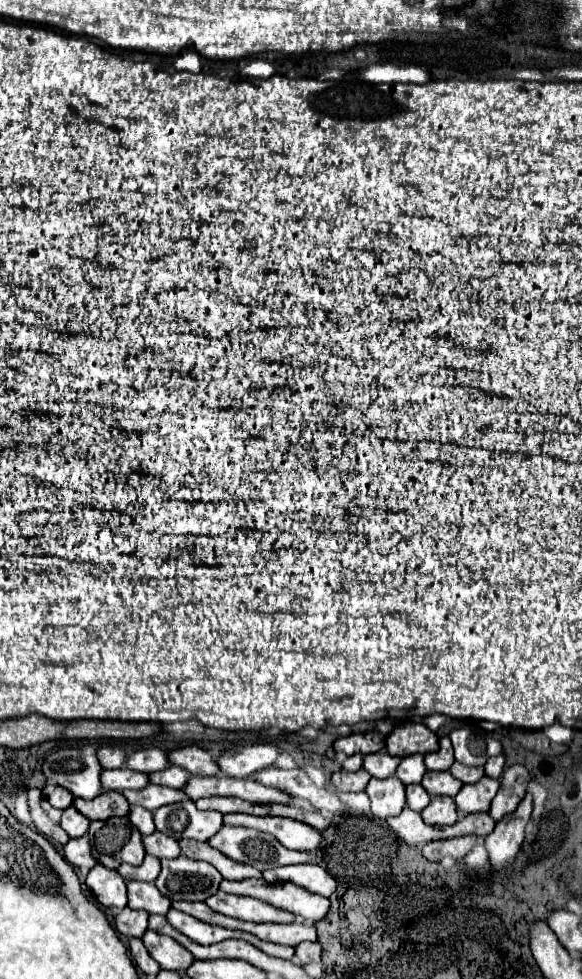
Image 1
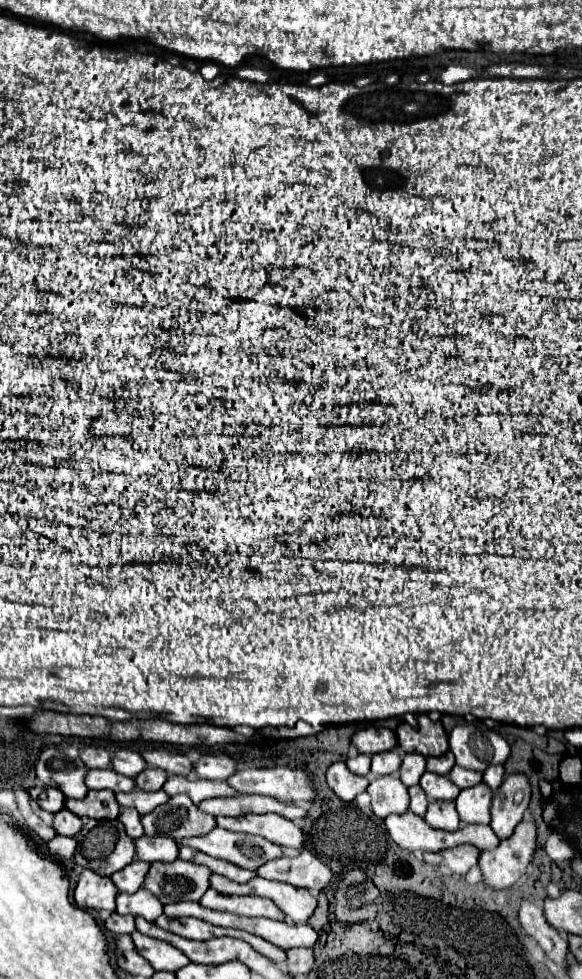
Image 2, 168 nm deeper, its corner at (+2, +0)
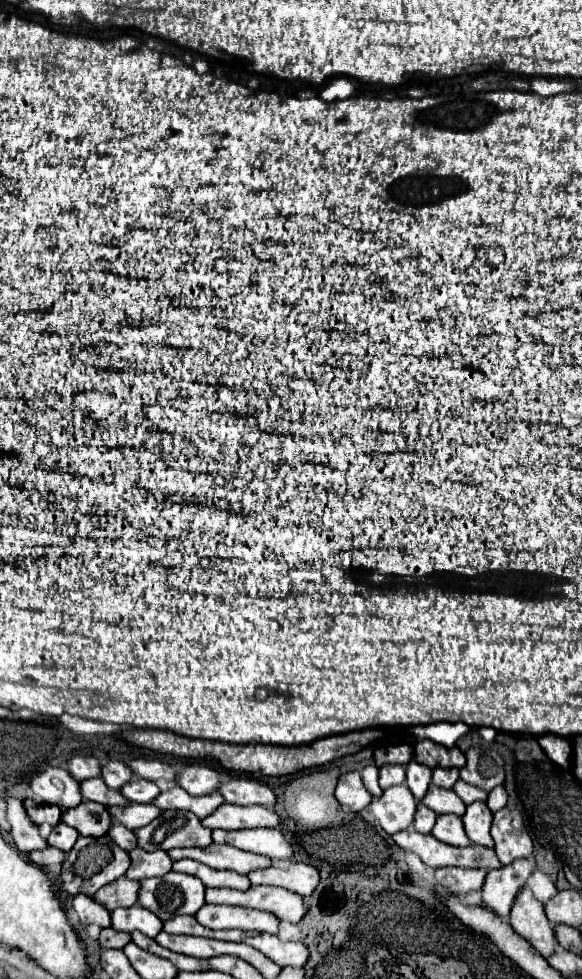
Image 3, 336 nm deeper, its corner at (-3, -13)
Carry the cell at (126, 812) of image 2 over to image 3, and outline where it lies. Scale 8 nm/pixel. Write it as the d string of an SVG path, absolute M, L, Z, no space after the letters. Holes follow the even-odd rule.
M112 823L108 833L106 833L106 837L112 843L116 843L118 847L122 847L124 851L132 851L136 847L136 835L130 829L122 827L122 823Z

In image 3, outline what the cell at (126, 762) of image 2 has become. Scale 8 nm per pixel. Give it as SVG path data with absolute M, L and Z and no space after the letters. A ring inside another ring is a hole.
M108 761L108 763L102 763L100 777L110 789L120 789L124 783L132 779L132 771L122 761Z

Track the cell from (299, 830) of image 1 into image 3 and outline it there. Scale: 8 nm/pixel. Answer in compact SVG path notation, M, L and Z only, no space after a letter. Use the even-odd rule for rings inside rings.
M240 829L240 831L212 831L214 843L226 843L242 851L266 855L270 859L290 859L294 855L292 845L284 839L280 829ZM260 851L278 851L278 853L260 853Z

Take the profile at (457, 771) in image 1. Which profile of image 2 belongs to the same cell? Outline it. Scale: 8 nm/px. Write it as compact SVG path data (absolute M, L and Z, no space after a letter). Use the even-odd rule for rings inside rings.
M453 766L449 778L459 786L459 788L471 788L475 784L481 782L481 772L473 772L473 770L467 770L467 768L461 768L461 766Z

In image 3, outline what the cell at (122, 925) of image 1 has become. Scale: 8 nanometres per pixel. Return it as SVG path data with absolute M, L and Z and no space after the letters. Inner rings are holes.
M112 927L102 929L98 943L102 949L122 949L126 943L130 943L130 935L122 933L122 931L114 931Z

